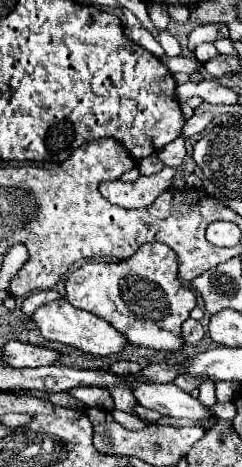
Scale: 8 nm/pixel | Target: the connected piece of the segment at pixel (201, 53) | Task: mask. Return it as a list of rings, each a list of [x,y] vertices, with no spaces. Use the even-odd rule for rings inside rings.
[[[200,44],[200,46],[196,48],[196,52],[194,52],[194,58],[200,60],[202,64],[208,62],[210,58],[214,58],[214,56],[218,56],[218,50],[216,50],[212,44]]]

